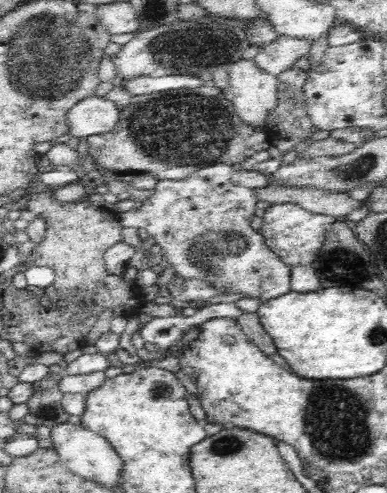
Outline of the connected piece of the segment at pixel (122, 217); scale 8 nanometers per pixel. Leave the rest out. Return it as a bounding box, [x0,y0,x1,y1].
[117,163,291,305]

